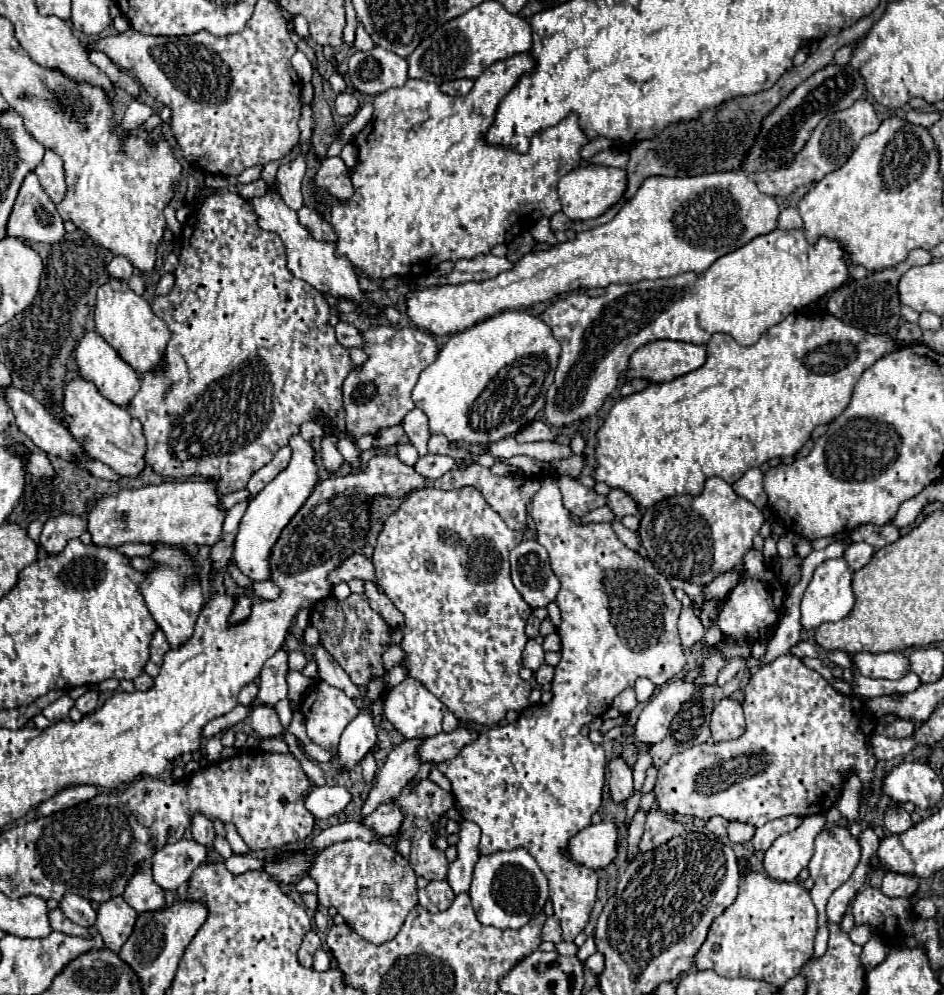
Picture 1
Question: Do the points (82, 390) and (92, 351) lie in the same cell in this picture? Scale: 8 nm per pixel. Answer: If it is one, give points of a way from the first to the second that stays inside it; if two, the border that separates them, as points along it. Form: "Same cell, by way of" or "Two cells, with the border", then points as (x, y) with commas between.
Two cells, with the border (76, 375), (81, 376), (85, 381), (93, 383), (99, 390), (99, 393), (105, 399), (109, 399), (111, 403), (119, 405), (119, 407), (128, 408)

